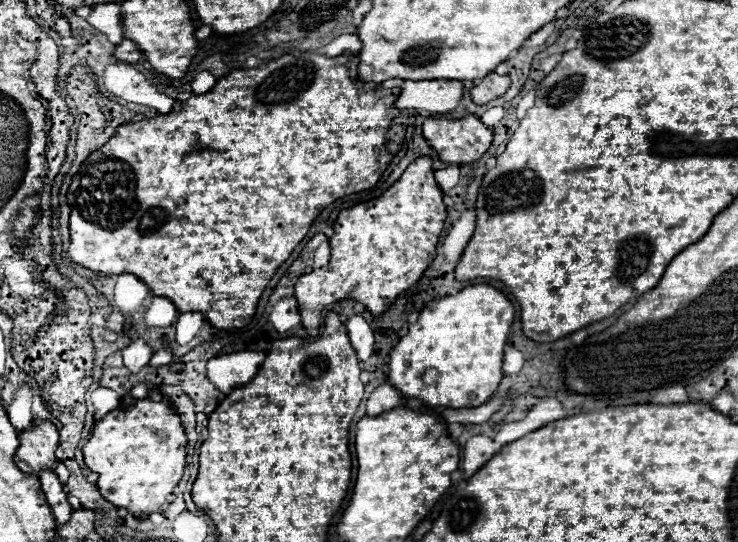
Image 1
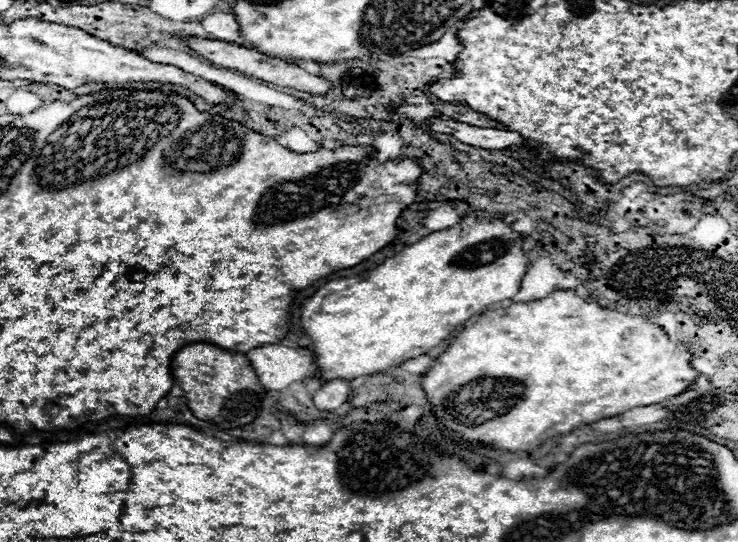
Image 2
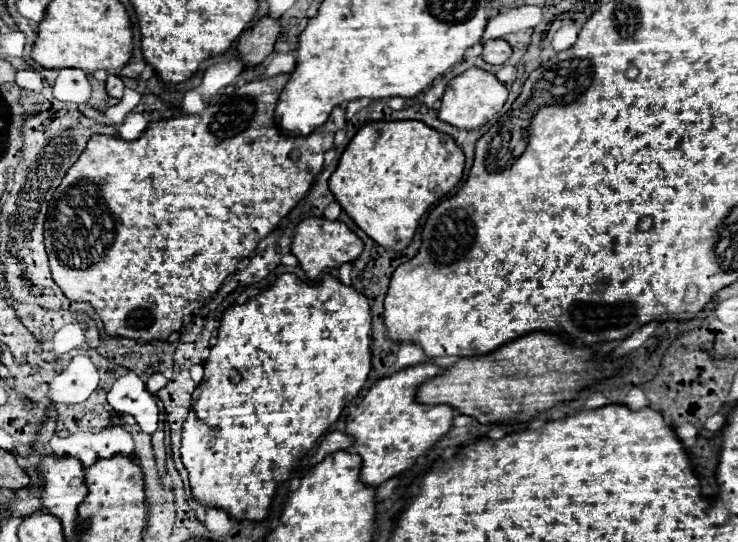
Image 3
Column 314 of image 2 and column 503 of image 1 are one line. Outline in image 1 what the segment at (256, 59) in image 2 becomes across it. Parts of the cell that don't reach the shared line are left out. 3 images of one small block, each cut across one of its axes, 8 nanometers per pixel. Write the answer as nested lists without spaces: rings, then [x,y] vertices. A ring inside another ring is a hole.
[[[490,72],[480,84],[476,84],[470,90],[470,94],[472,94],[472,100],[476,104],[486,104],[486,102],[502,96],[508,88],[510,88],[510,78],[508,76],[498,76],[498,74]]]

